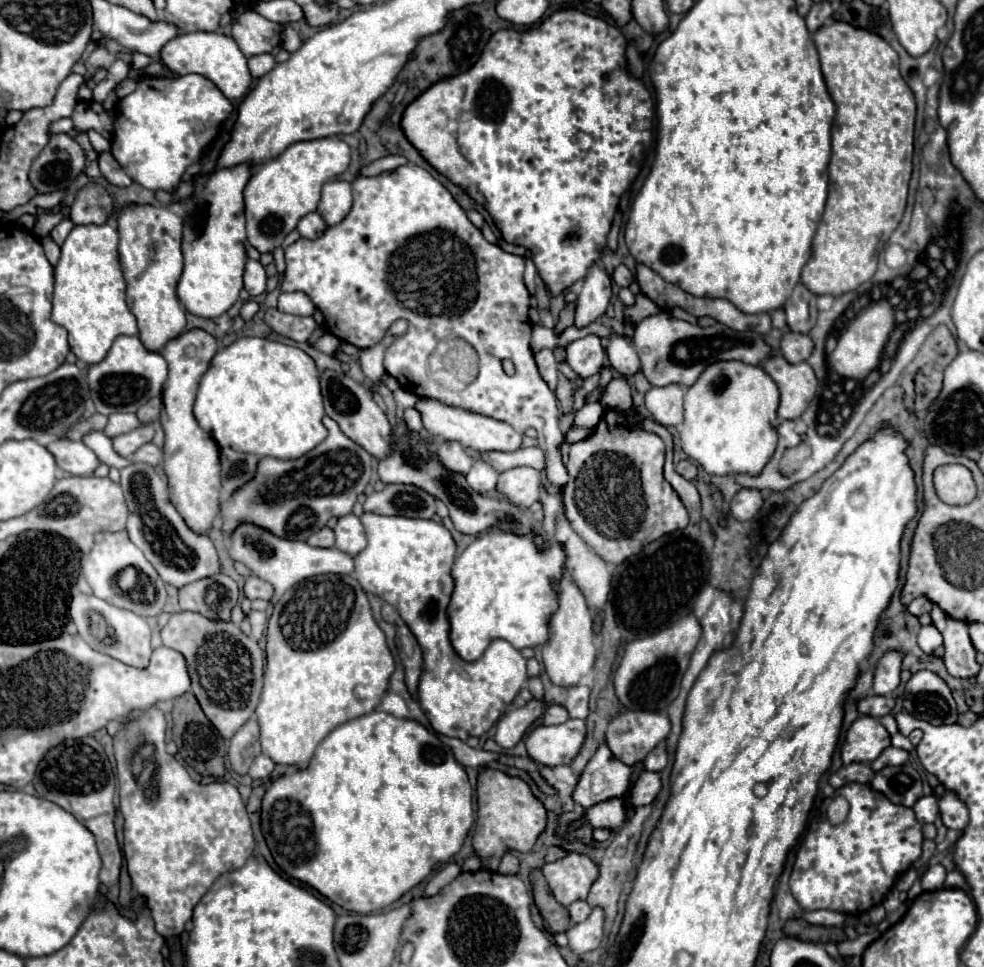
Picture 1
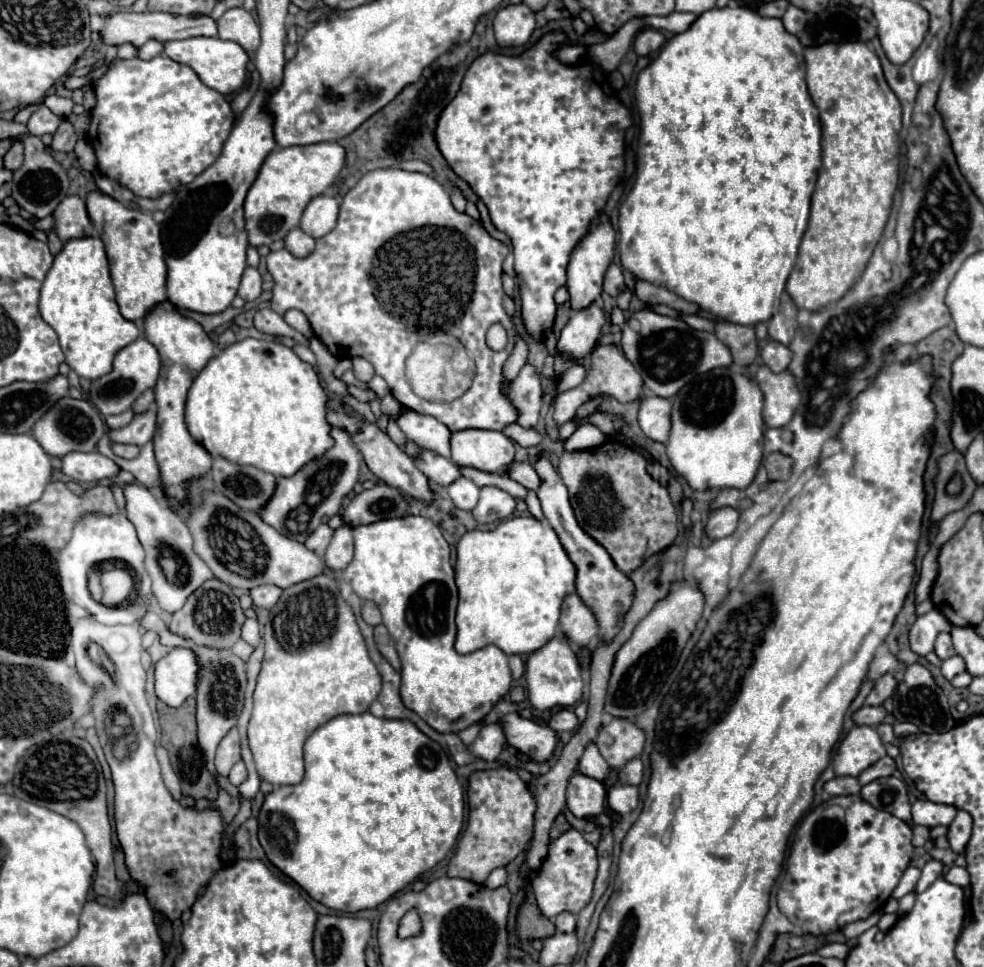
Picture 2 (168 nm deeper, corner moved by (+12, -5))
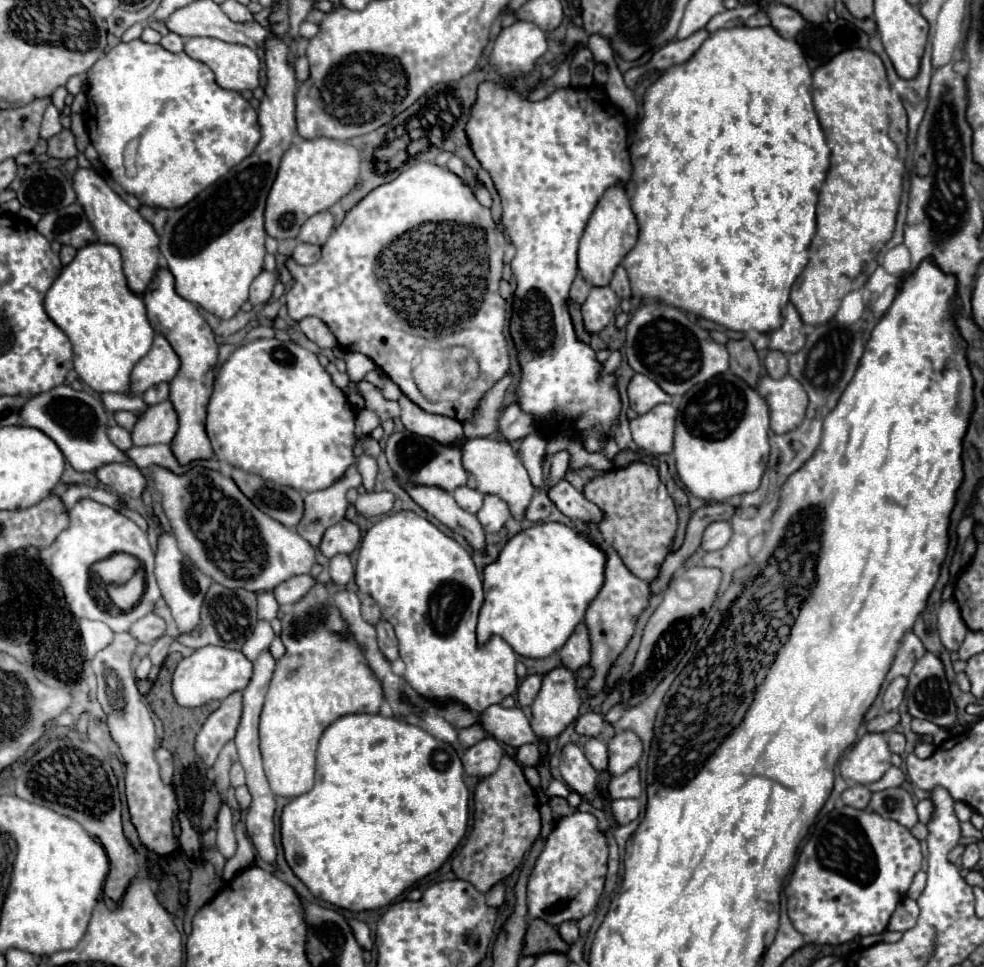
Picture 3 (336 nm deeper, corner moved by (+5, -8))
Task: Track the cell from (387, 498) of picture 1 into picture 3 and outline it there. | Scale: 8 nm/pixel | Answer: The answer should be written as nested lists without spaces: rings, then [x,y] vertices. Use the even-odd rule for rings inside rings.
[[[371,492],[371,494],[361,494],[355,502],[357,514],[371,518],[371,516],[381,516],[391,512],[395,506],[395,496],[391,492]]]

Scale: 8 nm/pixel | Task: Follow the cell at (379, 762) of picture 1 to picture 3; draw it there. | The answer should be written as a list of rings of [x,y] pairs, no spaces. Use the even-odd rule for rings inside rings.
[[[347,714],[335,720],[321,736],[317,748],[317,772],[315,772],[315,786],[313,790],[293,798],[281,812],[281,846],[287,864],[291,866],[293,874],[311,890],[311,894],[319,900],[325,900],[337,908],[363,912],[363,910],[377,910],[389,906],[395,898],[399,898],[411,884],[421,880],[423,876],[439,870],[443,862],[448,860],[467,832],[467,818],[469,818],[469,790],[463,780],[463,766],[453,750],[451,744],[435,740],[429,732],[419,726],[385,718],[381,714]]]

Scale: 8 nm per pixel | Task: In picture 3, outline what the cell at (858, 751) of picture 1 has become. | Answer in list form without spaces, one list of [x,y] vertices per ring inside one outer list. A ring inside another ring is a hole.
[[[865,734],[857,744],[853,744],[841,764],[841,776],[853,780],[855,784],[871,784],[879,780],[891,766],[891,750],[887,746],[885,734]]]

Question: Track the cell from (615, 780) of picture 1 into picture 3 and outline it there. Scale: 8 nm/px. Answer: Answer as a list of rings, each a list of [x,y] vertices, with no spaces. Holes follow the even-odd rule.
[[[589,738],[583,746],[583,752],[597,772],[607,770],[607,746],[599,738]]]

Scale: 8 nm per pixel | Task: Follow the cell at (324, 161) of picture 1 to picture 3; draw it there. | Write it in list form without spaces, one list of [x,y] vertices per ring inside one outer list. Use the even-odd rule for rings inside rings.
[[[317,138],[299,140],[283,154],[277,178],[265,204],[265,232],[275,240],[297,238],[303,222],[339,202],[359,178],[359,152],[347,142]]]

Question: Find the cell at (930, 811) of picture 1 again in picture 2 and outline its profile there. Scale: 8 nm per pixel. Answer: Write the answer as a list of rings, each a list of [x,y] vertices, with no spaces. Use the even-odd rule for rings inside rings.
[[[918,799],[912,805],[912,823],[924,825],[924,827],[936,827],[936,825],[950,825],[956,817],[958,809],[954,805],[934,803],[928,799]]]

